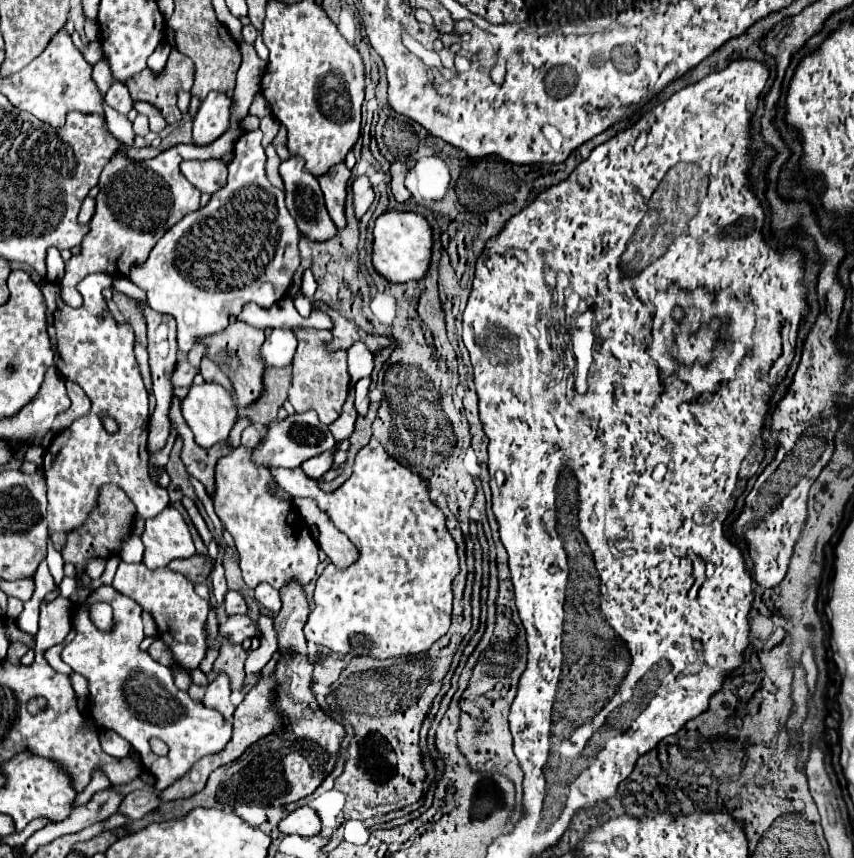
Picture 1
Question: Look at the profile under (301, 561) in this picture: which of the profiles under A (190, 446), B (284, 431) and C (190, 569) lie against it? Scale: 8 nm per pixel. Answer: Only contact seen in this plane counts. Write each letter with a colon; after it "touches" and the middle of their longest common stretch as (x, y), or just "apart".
A: touches (215, 470)
B: touches (257, 462)
C: apart

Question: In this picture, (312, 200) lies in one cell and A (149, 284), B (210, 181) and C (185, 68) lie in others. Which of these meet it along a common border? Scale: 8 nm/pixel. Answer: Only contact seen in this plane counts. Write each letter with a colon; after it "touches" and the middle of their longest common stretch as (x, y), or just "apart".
A: touches (290, 213)
B: apart
C: apart

